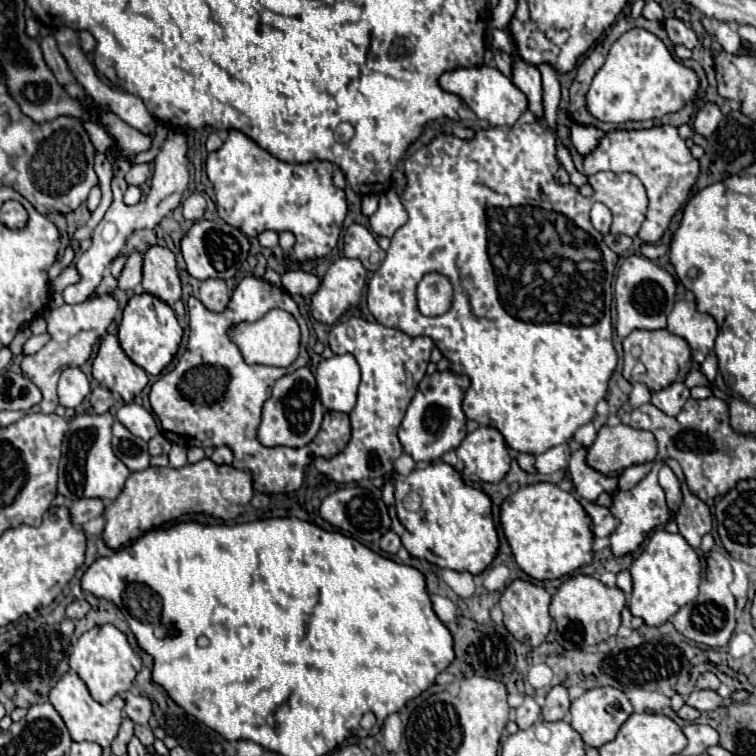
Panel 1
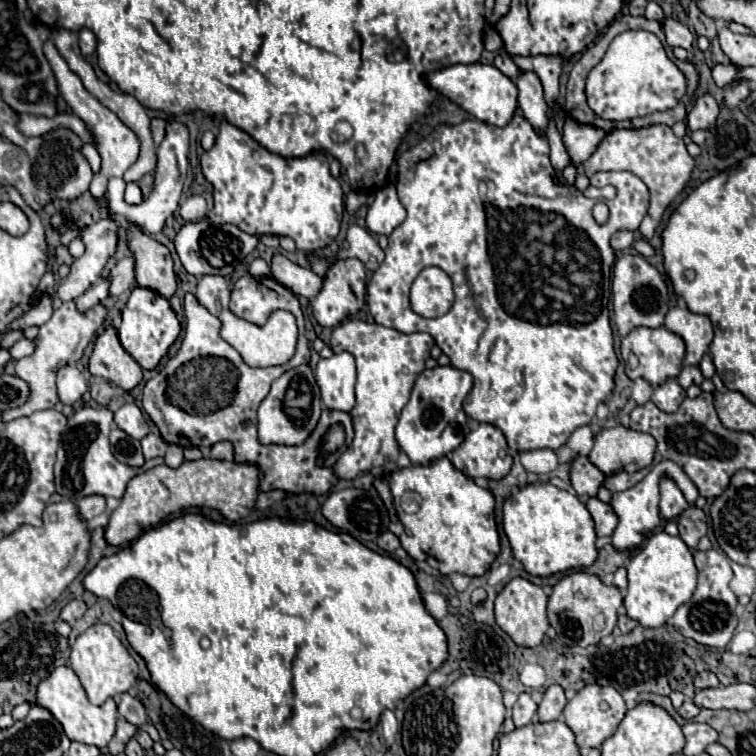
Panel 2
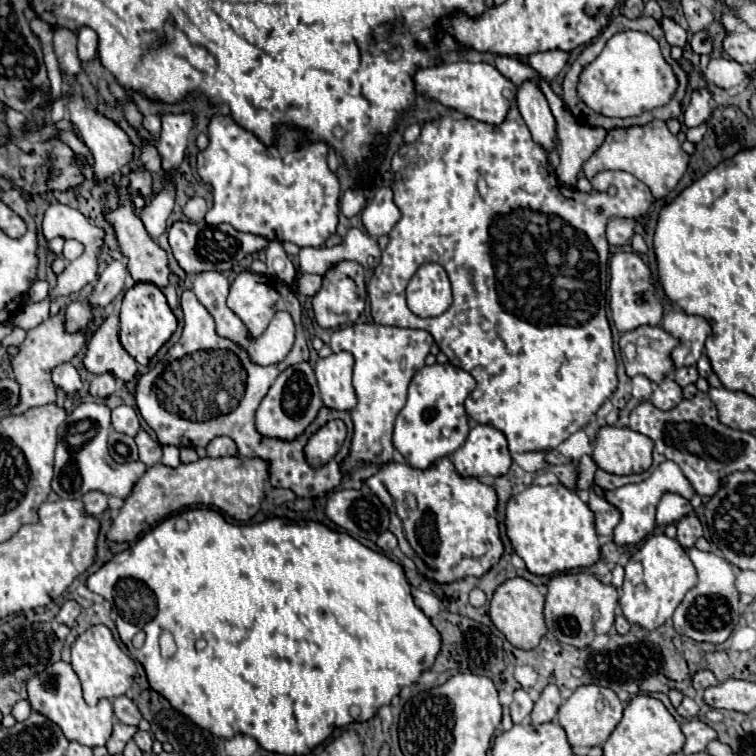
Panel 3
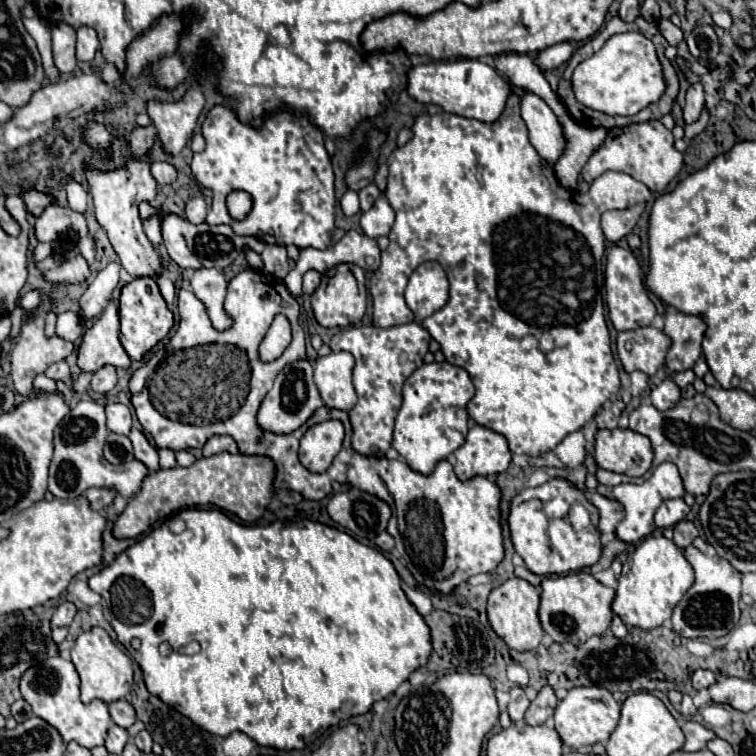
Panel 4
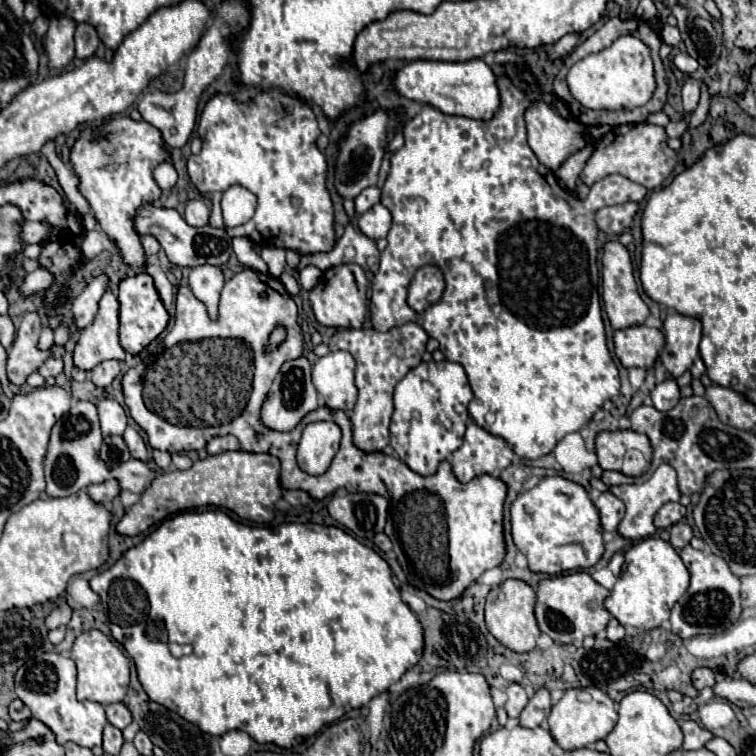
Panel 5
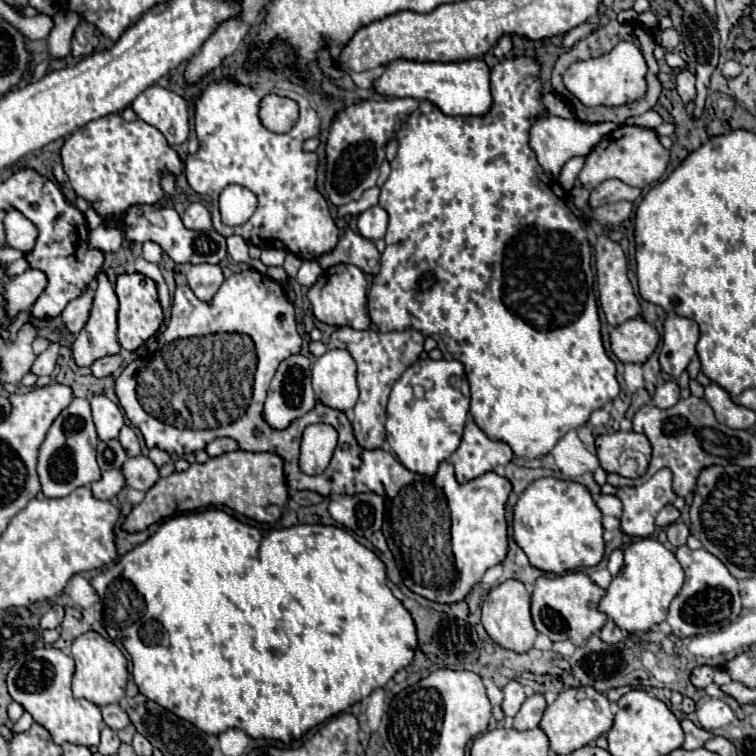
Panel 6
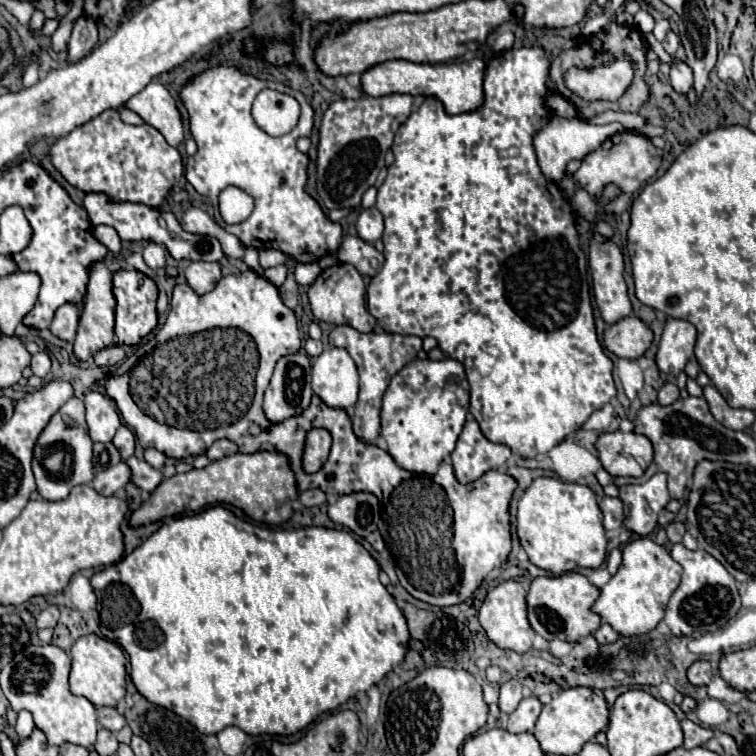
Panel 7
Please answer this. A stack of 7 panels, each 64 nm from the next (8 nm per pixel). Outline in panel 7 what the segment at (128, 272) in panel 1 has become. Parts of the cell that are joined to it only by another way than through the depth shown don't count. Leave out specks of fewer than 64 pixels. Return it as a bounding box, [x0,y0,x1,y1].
[50,302,82,340]

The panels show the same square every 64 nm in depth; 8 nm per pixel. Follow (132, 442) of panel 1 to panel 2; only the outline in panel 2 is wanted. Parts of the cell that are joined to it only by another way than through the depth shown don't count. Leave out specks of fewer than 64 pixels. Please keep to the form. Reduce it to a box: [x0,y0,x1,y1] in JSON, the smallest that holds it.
[110,426,144,468]

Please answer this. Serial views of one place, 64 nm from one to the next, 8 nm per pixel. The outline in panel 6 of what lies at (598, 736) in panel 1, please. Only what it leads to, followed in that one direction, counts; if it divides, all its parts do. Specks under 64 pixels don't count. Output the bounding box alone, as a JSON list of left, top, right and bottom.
[540,686,614,754]

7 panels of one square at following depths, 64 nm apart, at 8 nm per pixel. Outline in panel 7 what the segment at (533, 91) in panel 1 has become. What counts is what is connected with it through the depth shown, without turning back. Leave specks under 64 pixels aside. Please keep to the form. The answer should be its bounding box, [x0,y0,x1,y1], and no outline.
[534,118,624,182]

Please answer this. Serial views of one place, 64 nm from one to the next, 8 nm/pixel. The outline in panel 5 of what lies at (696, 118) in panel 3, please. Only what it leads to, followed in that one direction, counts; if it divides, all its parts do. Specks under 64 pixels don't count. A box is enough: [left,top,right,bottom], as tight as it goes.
[682,78,700,114]

